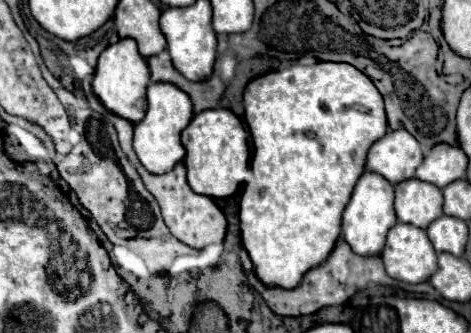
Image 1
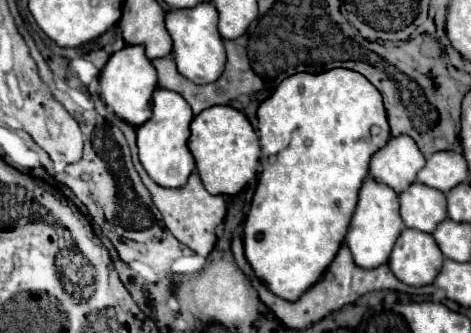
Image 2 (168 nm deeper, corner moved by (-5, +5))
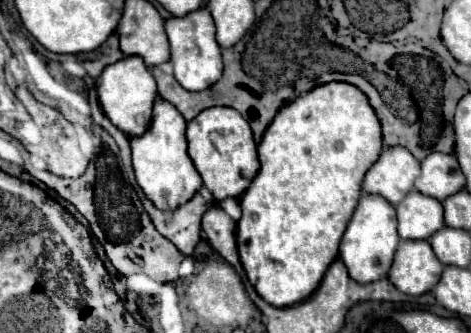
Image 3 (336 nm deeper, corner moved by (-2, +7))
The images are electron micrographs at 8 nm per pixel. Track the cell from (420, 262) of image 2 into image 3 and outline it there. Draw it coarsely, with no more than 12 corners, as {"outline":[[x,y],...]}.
{"outline":[[399,241],[389,279],[407,295],[443,271],[429,241]]}

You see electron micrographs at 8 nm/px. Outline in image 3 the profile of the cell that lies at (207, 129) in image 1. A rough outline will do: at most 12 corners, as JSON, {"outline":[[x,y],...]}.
{"outline":[[209,107],[187,123],[189,157],[215,201],[261,169],[241,113]]}

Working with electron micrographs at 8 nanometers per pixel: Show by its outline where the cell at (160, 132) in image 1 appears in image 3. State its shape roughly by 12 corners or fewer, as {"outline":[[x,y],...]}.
{"outline":[[157,97],[131,137],[133,169],[163,211],[203,185],[187,155],[187,123]]}

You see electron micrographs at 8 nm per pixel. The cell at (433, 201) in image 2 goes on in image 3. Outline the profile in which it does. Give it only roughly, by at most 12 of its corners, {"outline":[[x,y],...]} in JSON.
{"outline":[[417,189],[395,209],[401,239],[445,225],[441,201]]}

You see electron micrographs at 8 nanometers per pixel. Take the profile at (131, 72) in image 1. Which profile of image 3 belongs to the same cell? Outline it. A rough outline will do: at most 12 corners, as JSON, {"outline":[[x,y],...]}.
{"outline":[[139,55],[97,79],[103,113],[125,135],[145,133],[157,85]]}

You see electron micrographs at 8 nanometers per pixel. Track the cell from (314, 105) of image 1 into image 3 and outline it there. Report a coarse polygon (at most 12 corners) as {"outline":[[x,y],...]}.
{"outline":[[351,83],[275,113],[237,249],[269,305],[337,259],[381,149]]}

